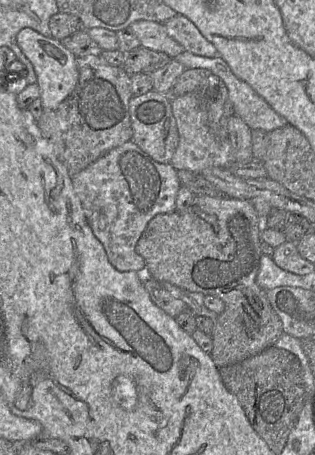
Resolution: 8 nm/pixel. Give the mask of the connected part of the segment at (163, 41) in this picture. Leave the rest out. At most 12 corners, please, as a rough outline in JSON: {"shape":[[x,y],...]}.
{"shape":[[141,20],[128,28],[141,47],[171,58],[185,51],[163,23]]}

